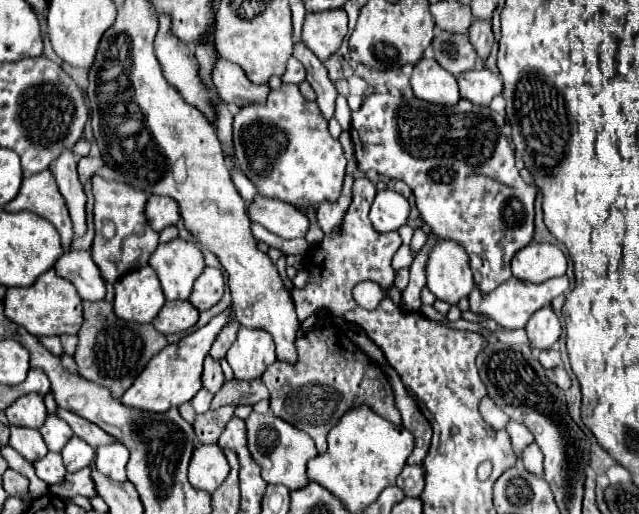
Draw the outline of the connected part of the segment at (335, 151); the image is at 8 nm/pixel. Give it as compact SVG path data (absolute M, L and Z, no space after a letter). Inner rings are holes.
M283 84L279 90L271 90L267 104L249 104L235 114L233 120L233 144L239 170L255 184L257 194L283 200L295 208L307 208L321 202L335 202L341 192L345 176L345 154L329 130L327 120L313 100L305 100L297 84Z

